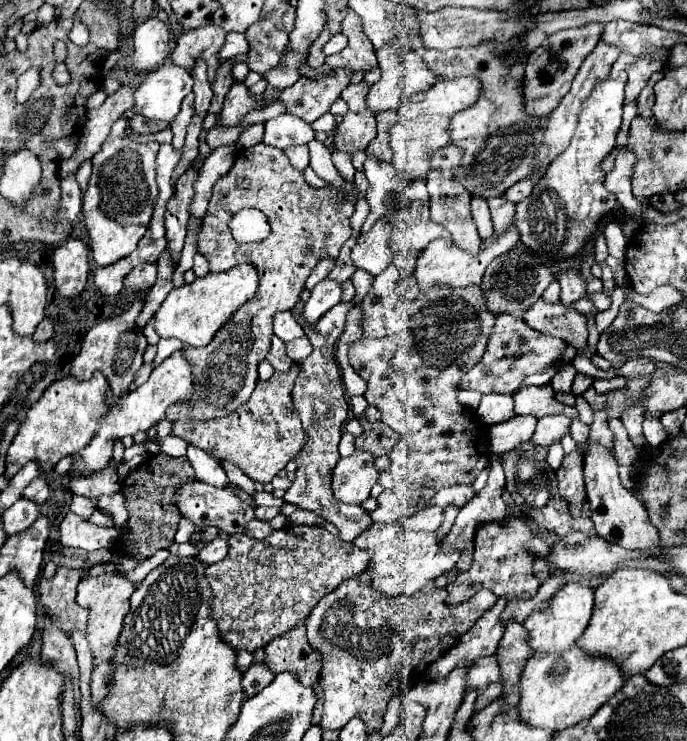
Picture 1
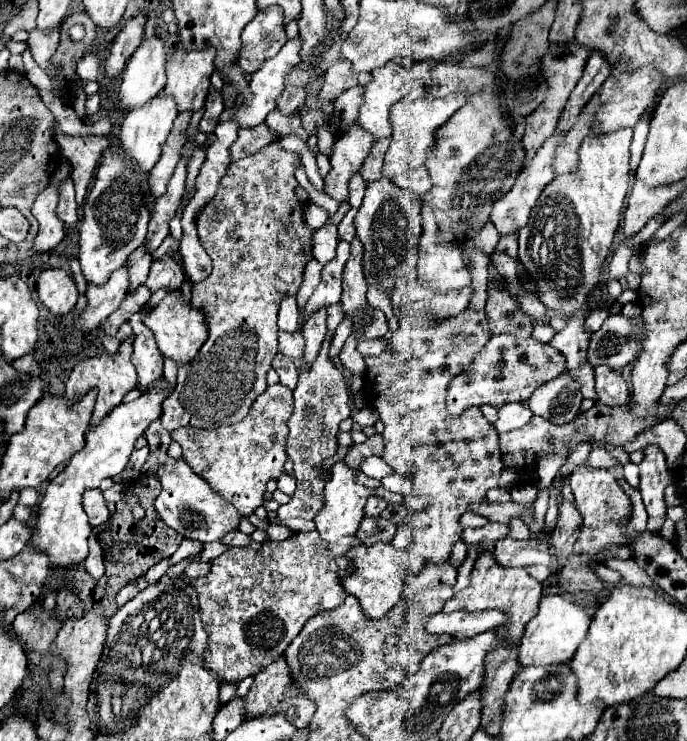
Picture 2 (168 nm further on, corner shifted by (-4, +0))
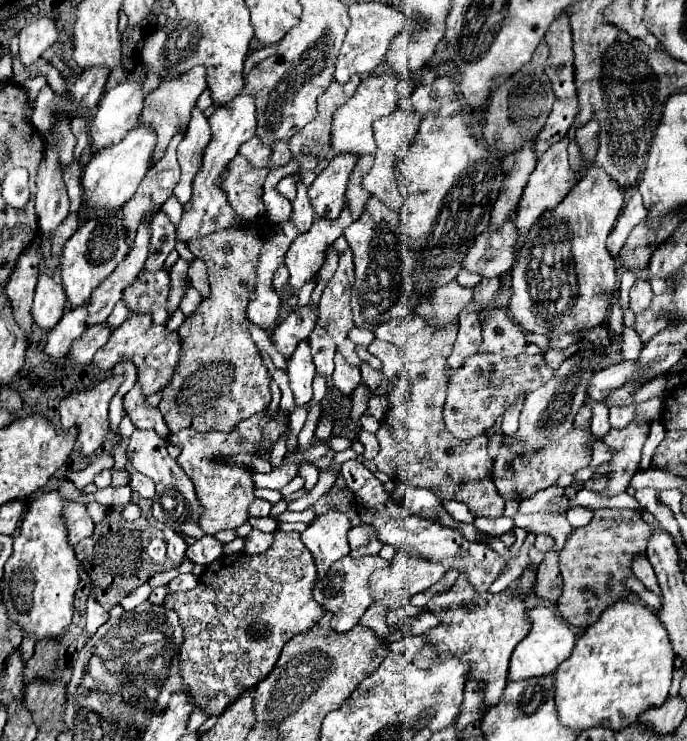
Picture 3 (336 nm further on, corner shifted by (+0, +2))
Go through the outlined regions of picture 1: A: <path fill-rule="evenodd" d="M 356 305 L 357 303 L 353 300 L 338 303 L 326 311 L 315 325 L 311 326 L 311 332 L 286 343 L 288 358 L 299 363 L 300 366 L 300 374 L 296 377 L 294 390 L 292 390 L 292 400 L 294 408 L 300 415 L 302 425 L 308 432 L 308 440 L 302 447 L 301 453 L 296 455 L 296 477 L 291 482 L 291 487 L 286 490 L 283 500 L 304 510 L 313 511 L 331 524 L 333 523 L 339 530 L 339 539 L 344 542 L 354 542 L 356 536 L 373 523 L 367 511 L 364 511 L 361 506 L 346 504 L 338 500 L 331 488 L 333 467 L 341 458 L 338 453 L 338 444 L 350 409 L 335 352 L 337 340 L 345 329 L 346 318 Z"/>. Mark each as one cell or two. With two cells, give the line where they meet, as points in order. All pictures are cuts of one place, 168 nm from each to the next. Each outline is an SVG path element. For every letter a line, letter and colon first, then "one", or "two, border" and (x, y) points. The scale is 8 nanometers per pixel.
A: two, border (307, 333), (306, 335), (312, 345), (312, 349), (299, 363)

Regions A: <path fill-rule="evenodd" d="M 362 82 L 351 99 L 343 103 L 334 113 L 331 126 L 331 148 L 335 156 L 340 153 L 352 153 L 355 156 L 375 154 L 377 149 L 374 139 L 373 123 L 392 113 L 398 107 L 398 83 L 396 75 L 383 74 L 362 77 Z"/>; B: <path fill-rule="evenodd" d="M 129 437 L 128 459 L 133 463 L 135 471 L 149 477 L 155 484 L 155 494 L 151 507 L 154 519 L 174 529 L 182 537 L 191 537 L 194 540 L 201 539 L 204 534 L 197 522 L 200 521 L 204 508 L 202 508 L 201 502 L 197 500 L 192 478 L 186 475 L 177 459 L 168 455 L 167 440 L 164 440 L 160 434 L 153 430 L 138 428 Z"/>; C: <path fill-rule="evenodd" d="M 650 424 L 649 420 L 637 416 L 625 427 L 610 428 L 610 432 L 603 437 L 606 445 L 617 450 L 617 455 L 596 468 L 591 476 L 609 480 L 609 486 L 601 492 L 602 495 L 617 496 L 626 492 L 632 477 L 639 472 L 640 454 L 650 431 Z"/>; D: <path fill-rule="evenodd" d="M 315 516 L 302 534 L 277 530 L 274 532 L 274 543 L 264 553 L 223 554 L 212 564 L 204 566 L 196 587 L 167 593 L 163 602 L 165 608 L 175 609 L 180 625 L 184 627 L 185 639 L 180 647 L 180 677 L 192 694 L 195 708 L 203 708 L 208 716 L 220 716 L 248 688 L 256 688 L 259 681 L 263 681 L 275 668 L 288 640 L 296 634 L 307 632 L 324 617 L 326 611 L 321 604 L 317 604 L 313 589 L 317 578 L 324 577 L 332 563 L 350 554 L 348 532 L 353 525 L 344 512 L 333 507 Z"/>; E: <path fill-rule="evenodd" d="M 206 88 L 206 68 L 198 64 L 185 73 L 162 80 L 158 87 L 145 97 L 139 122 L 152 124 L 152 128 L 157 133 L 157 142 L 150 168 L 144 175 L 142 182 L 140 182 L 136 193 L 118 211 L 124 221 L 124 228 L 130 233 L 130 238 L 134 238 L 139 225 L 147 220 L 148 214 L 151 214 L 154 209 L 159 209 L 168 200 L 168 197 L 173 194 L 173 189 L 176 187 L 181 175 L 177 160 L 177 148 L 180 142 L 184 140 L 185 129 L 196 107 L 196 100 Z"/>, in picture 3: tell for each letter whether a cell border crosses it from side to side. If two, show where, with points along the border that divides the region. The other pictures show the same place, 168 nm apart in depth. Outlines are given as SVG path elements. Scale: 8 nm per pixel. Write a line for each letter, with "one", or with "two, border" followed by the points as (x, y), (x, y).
A: one
B: one
C: one
D: two, border (301, 534), (301, 542), (315, 563), (317, 577)
E: two, border (184, 132), (177, 132), (169, 140), (163, 154), (152, 162)

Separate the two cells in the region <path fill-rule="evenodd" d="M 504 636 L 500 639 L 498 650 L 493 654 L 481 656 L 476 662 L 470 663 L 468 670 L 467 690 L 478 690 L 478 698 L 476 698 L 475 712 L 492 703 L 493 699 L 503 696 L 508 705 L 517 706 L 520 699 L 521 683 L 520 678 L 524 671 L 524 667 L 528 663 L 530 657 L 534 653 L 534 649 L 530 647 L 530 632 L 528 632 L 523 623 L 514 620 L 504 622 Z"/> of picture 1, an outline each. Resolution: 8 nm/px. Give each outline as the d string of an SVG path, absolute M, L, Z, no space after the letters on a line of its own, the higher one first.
M509 620L504 624L504 636L500 639L498 650L495 652L499 656L500 671L503 676L503 697L508 705L517 706L521 693L520 678L534 649L529 645L530 632L525 629L523 623Z
M496 652L481 656L476 662L470 663L467 690L471 689L478 690L475 712L492 703L493 699L503 696L504 682L500 671L499 656Z

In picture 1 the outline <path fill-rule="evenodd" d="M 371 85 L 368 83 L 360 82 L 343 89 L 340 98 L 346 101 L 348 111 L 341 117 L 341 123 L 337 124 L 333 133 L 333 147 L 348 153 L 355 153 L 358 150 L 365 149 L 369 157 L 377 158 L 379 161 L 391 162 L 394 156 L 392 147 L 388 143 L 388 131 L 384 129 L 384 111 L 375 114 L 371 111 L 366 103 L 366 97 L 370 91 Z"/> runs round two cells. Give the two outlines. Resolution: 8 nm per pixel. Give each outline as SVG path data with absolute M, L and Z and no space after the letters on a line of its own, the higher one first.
M360 82L343 89L340 98L346 101L348 111L341 117L333 133L333 147L348 153L365 149L377 134L376 114L366 103L371 85Z
M384 111L376 114L377 134L375 139L366 147L366 154L369 157L377 158L379 161L391 162L394 156L392 147L388 143L388 131L384 129Z

